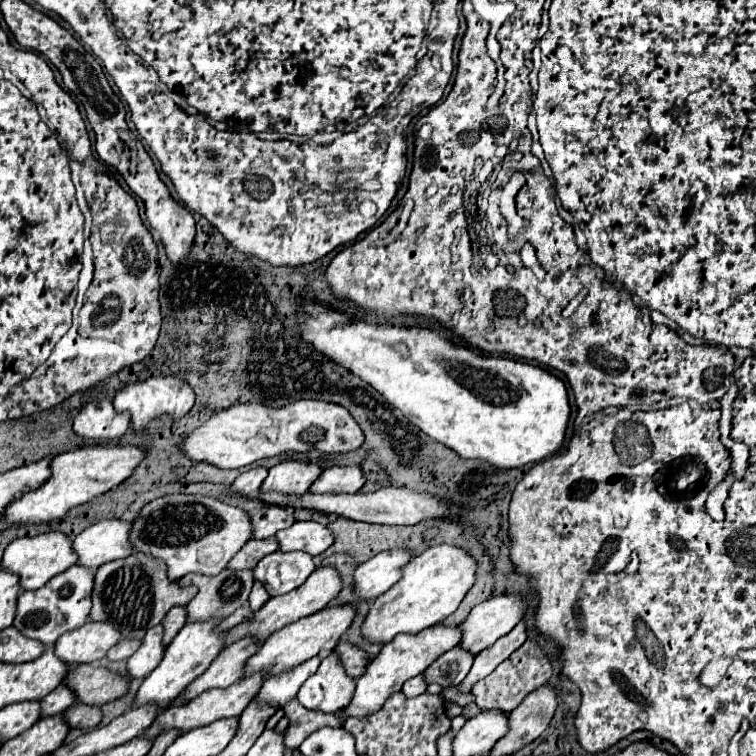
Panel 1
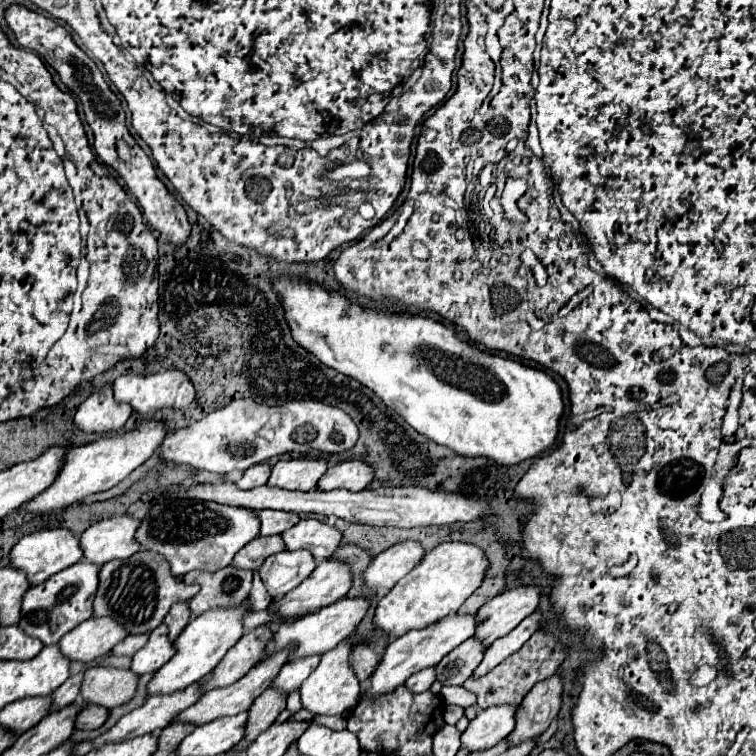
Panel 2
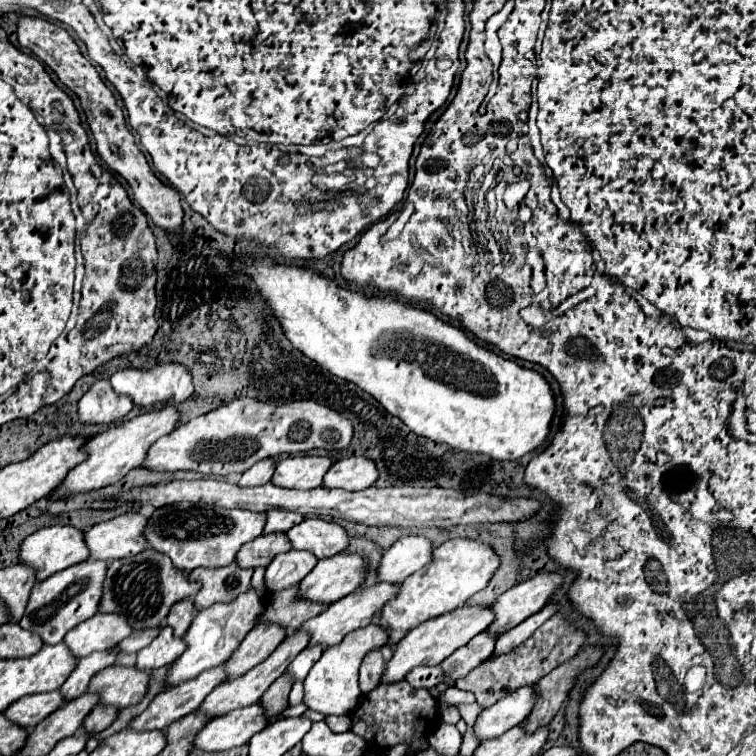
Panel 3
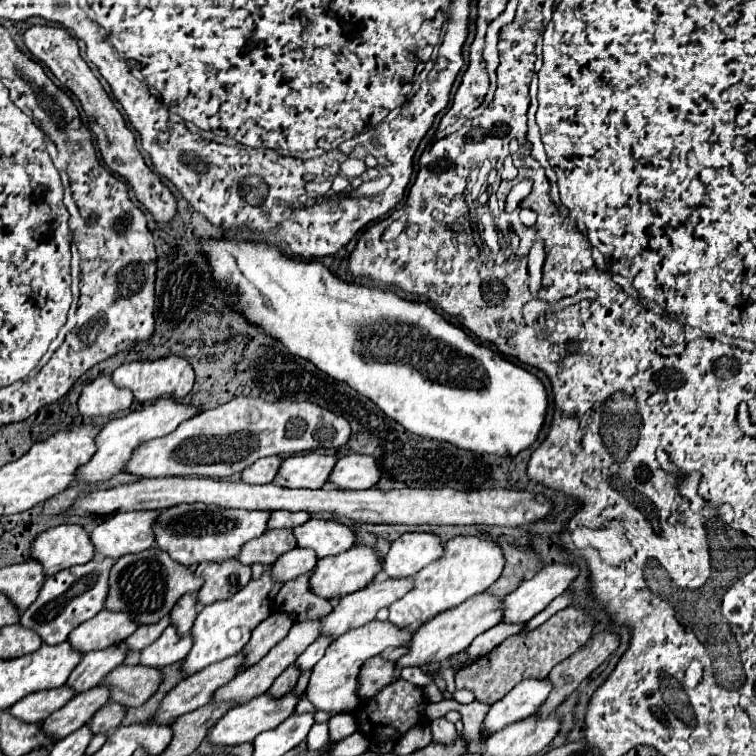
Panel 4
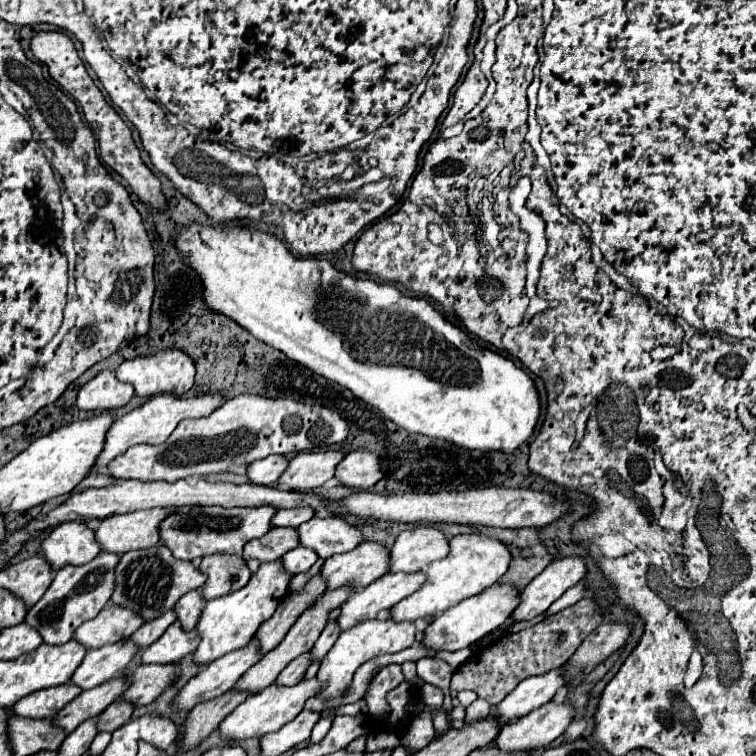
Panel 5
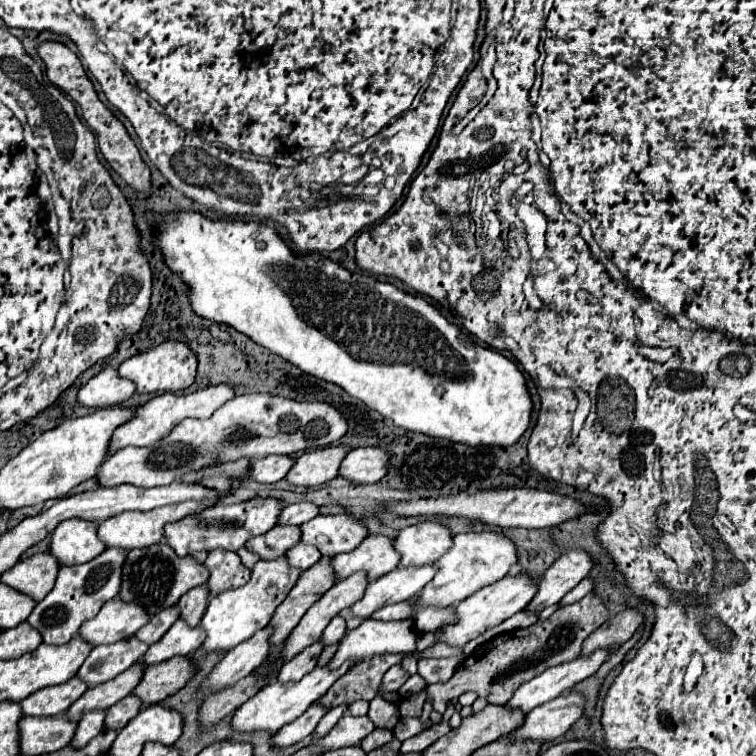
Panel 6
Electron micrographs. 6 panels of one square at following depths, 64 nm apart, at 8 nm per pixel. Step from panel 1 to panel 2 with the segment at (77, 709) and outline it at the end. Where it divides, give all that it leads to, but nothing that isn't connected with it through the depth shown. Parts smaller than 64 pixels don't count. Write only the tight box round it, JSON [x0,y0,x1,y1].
[76,704,110,730]

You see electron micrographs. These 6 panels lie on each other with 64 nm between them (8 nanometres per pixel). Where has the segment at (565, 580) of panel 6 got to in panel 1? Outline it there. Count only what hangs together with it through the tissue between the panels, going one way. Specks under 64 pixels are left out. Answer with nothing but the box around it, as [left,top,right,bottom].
[460,594,528,654]

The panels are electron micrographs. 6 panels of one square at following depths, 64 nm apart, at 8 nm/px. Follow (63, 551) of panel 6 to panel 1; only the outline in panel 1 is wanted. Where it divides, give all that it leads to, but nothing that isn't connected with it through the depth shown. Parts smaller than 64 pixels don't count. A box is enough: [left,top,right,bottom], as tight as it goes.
[2,532,78,590]

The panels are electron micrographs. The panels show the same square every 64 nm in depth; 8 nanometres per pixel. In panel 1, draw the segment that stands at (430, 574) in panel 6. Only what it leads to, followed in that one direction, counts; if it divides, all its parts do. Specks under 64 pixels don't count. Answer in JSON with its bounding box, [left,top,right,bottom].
[244,604,356,678]

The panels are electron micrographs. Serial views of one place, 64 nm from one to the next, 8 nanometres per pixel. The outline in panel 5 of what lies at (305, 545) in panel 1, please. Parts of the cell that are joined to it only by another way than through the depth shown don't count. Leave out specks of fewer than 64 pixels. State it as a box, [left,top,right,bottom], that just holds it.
[298,516,364,558]

